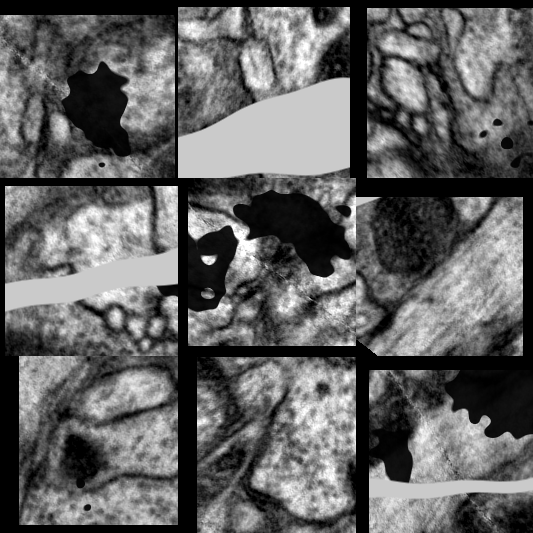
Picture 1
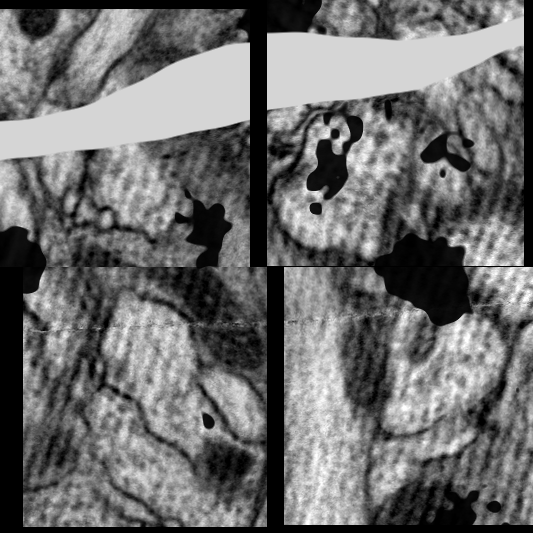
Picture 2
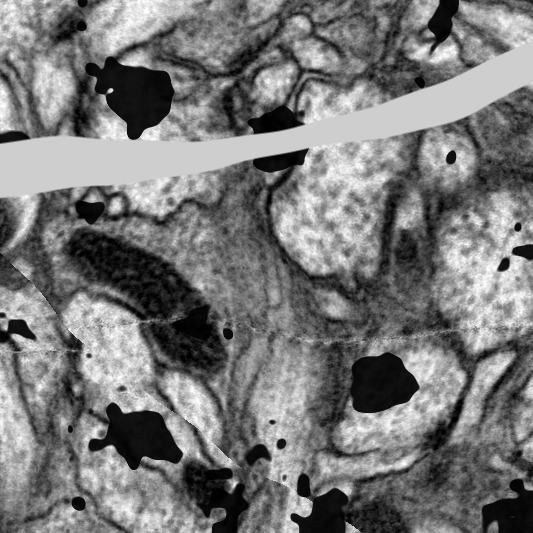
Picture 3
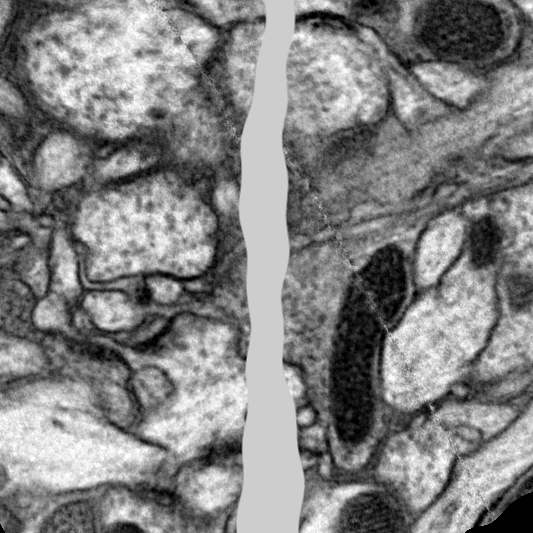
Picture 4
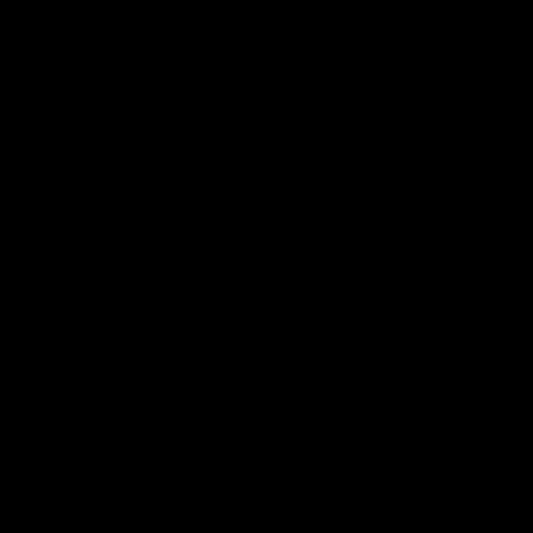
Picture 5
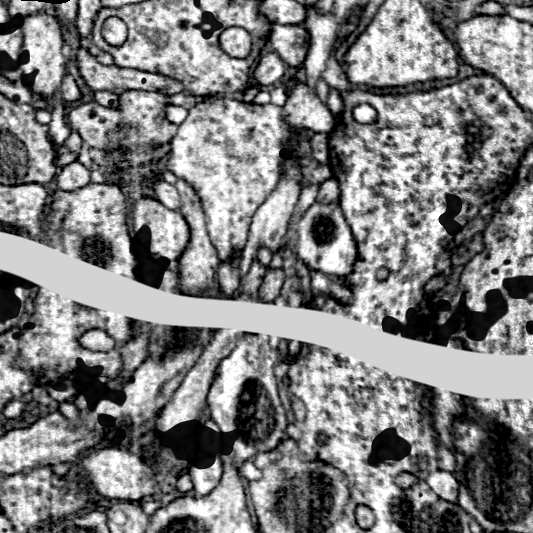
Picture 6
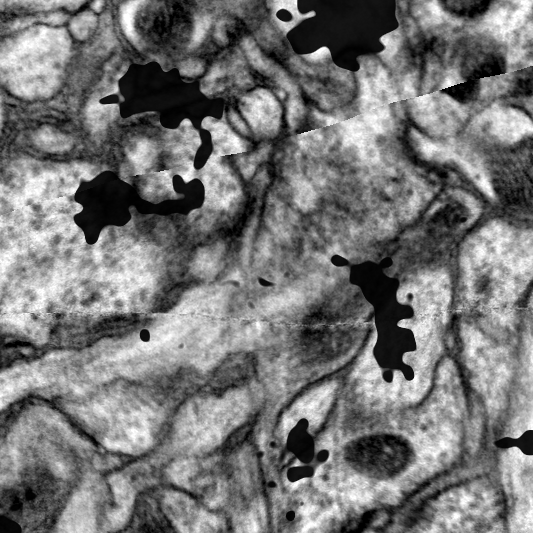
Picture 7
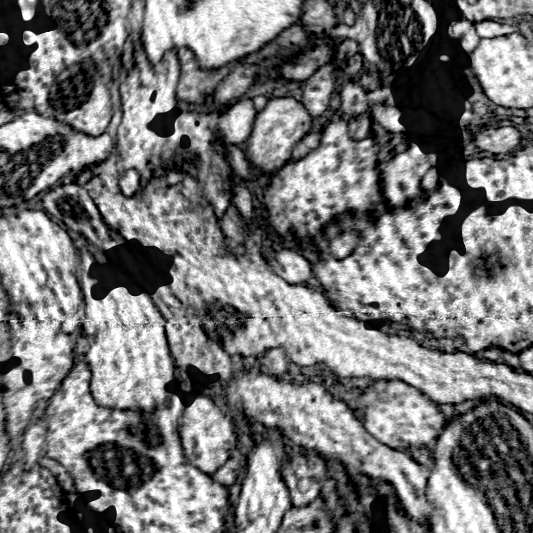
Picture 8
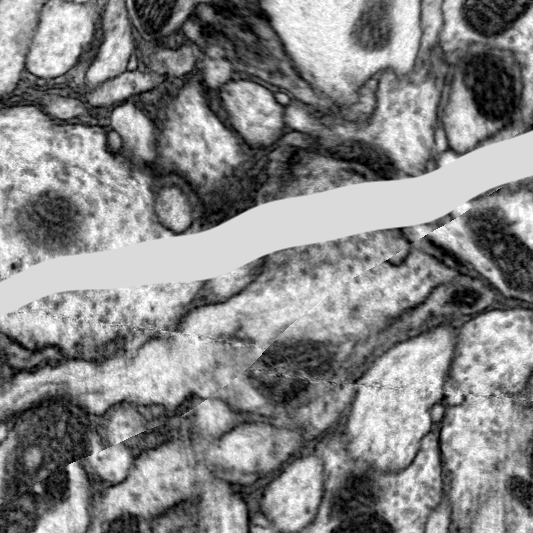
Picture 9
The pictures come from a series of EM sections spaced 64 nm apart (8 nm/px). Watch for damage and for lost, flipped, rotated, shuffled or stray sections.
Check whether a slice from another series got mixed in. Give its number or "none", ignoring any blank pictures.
6

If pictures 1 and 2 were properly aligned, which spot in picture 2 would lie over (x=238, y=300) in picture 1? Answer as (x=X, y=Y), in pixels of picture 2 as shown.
(x=94, y=382)

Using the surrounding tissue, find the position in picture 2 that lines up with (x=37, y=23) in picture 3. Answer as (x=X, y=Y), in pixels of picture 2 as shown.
(x=33, y=66)

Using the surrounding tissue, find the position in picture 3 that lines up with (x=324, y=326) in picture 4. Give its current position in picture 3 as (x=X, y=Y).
(x=183, y=263)

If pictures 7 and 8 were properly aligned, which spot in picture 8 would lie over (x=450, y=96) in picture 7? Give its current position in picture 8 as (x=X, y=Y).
(x=72, y=112)

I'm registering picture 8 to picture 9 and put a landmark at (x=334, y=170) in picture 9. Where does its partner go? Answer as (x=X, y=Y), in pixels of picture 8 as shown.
(x=192, y=192)

